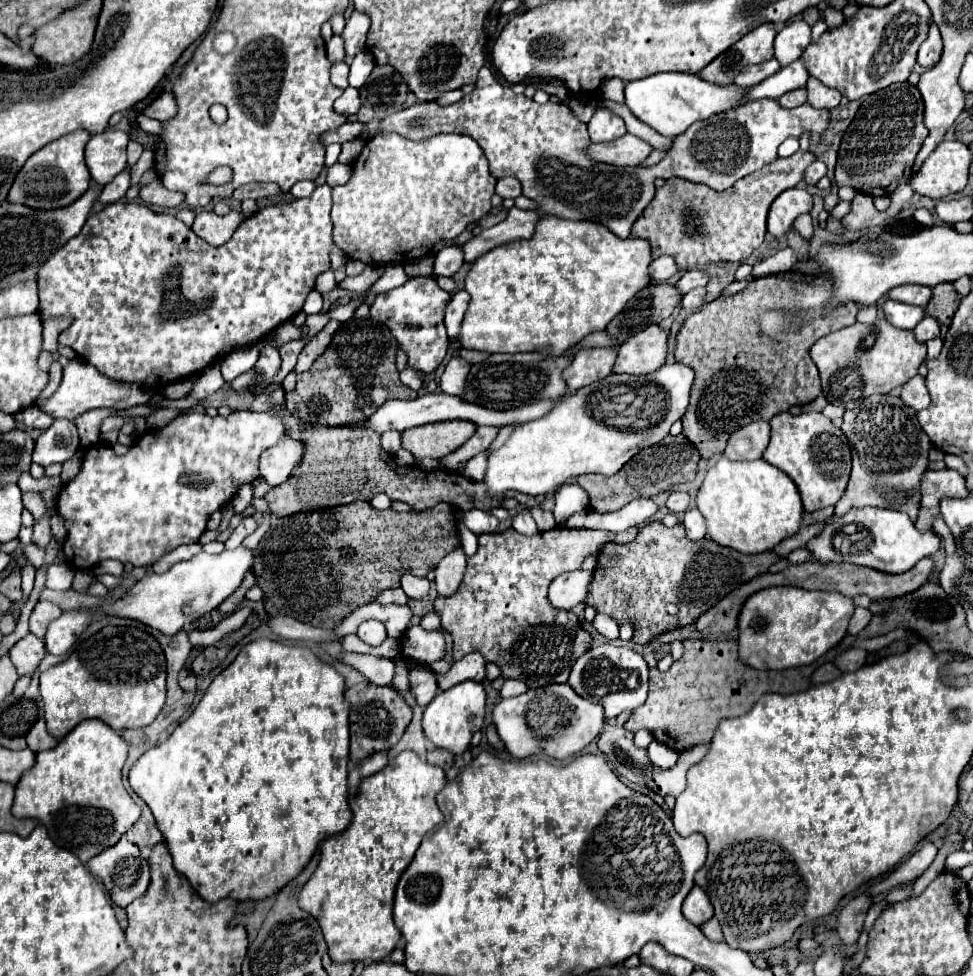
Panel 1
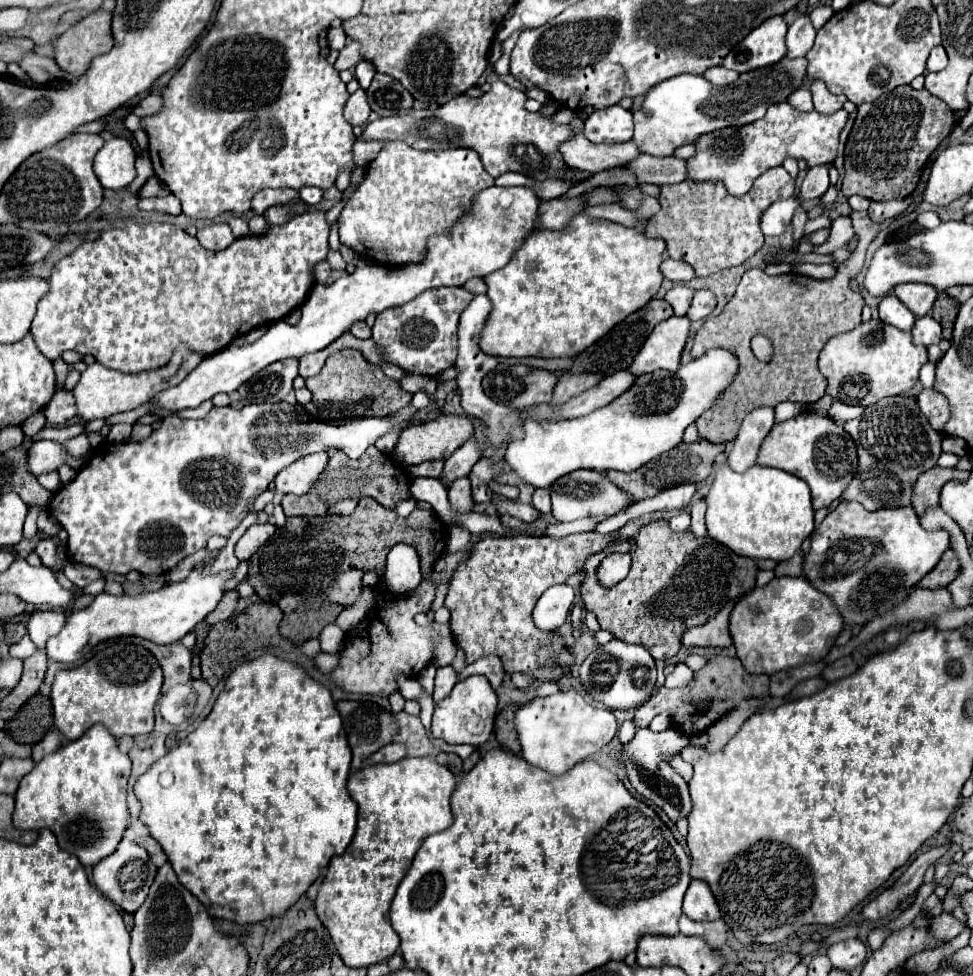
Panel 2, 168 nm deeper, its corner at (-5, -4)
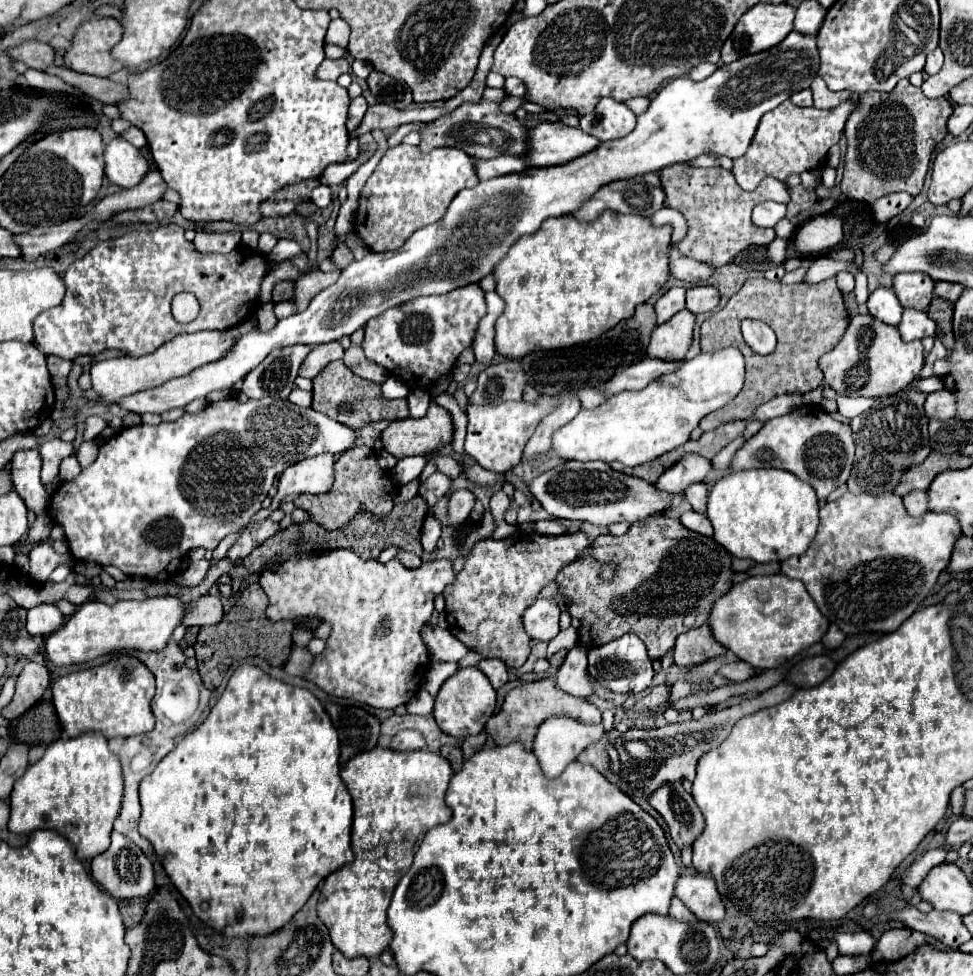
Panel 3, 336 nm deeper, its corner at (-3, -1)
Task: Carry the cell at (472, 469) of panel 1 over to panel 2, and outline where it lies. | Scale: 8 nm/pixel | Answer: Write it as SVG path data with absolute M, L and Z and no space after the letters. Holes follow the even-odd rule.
M494 480L489 481L488 486L494 493L509 499L516 499L519 495L519 489L516 486L498 485Z

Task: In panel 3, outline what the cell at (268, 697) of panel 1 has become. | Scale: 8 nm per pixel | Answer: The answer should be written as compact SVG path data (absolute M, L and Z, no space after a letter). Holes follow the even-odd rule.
M241 664L227 682L217 704L211 708L205 722L191 734L187 734L179 746L169 752L155 770L145 776L139 784L141 794L141 818L139 818L139 834L145 836L159 856L167 876L173 886L183 894L183 898L191 904L193 912L211 928L227 934L227 936L257 936L271 934L287 924L297 910L303 908L311 892L317 884L341 868L343 864L353 860L351 852L351 822L353 822L353 802L347 792L341 776L339 776L339 738L337 732L321 706L321 702L309 692L301 688L293 688L283 684L277 678L267 676L261 668L253 664Z

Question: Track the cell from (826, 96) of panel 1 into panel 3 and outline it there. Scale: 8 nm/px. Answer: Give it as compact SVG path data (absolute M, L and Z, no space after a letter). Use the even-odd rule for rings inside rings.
M815 78L811 84L811 92L813 92L813 100L815 100L815 108L835 108L837 104L845 102L851 92L831 92L825 84L823 78Z

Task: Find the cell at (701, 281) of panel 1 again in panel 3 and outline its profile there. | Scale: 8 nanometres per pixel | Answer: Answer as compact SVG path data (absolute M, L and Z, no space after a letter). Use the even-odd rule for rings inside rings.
M671 288L665 292L657 302L655 302L655 312L657 312L657 324L667 322L667 318L675 316L685 308L685 288Z

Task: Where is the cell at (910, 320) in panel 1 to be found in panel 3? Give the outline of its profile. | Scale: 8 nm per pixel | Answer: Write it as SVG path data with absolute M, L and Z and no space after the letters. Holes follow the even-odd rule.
M877 288L875 292L871 292L867 306L869 306L871 316L875 316L881 322L891 324L891 326L897 326L901 320L901 314L903 314L903 306L899 304L895 292L887 290L887 288Z

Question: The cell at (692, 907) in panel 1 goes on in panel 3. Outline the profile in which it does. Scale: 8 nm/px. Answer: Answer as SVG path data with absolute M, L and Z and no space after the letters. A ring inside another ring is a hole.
M685 874L677 880L675 894L703 922L715 924L725 916L725 906L721 902L713 876Z

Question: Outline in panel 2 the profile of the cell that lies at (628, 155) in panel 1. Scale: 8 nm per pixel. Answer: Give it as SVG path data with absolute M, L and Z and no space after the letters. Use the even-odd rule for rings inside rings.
M583 133L573 135L565 143L559 145L559 153L563 161L571 169L581 169L589 173L607 171L613 167L621 167L627 161L635 159L639 151L635 143L591 143Z

